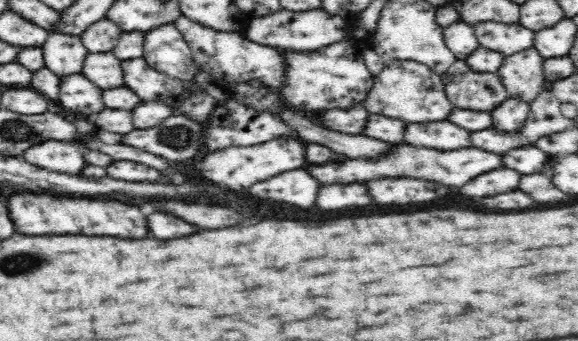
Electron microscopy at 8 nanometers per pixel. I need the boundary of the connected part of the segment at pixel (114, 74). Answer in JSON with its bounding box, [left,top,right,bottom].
[83,53,123,88]

